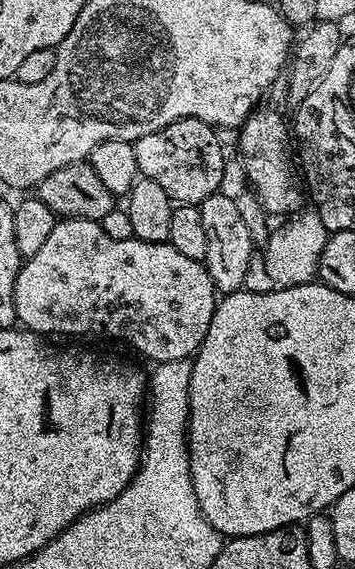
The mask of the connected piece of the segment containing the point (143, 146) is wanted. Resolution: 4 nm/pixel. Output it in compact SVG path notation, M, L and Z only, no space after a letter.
M177 119L171 125L159 129L155 133L147 133L147 137L133 144L135 149L135 165L140 178L155 181L155 185L163 188L163 193L177 205L199 205L207 197L218 194L222 190L221 182L225 179L225 151L221 148L221 139L216 130L208 123L198 119Z

